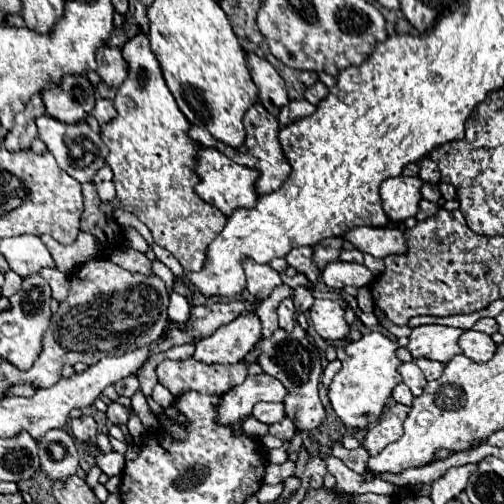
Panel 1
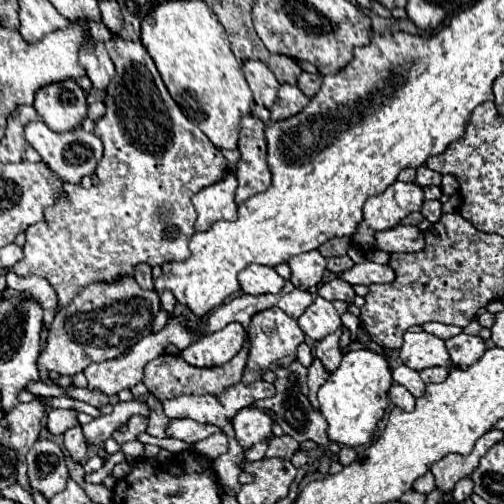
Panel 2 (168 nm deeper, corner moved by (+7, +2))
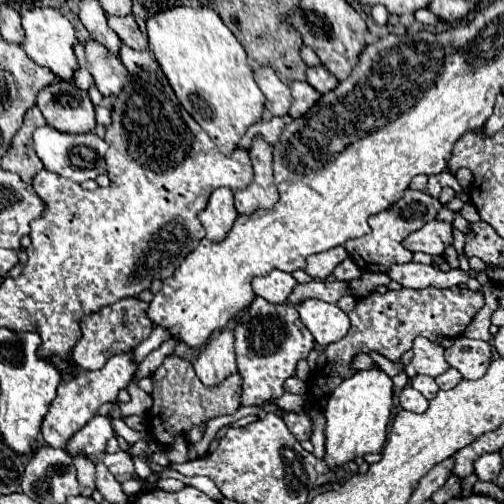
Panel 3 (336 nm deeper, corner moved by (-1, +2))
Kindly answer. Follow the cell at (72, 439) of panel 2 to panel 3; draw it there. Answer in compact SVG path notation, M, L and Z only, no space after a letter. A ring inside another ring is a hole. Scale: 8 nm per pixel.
M76 456L74 466L78 470L78 482L82 486L84 496L92 496L94 488L94 464L86 456Z

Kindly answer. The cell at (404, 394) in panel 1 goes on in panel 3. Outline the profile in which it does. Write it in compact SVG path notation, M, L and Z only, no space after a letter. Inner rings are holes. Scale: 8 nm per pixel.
M410 384L400 392L400 404L404 410L410 410L416 414L422 414L428 410L428 400L420 392L416 392Z

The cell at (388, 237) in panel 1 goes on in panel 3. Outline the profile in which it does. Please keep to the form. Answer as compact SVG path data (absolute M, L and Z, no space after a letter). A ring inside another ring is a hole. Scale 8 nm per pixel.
M432 220L424 224L420 230L412 232L408 240L404 240L406 248L412 248L412 252L426 252L426 254L444 254L444 250L454 242L452 238L454 226L450 222Z

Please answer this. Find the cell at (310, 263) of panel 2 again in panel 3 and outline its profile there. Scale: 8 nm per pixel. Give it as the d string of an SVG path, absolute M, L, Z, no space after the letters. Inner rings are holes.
M336 246L336 248L330 248L328 252L320 252L320 254L314 254L308 258L308 266L306 266L306 272L312 276L312 278L328 278L332 274L332 270L348 256L348 252L342 248L342 246Z

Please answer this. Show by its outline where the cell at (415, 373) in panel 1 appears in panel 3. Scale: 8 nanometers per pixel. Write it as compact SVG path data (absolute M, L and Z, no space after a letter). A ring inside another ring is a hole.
M416 376L410 380L410 386L416 388L426 400L432 400L440 390L438 384L434 382L434 378L430 378L430 376Z

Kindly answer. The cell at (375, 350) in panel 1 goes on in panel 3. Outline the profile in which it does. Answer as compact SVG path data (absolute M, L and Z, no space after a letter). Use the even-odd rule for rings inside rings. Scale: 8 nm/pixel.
M380 368L360 370L352 378L346 378L332 392L332 396L328 396L328 404L324 408L326 466L336 472L356 456L380 452L386 442L386 426L390 420L390 410L392 410L392 378L386 376Z

